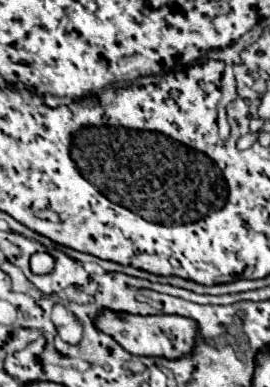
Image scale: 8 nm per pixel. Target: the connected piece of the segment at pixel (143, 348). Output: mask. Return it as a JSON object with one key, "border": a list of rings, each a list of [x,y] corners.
{"border":[[[101,311],[95,321],[95,329],[111,335],[117,343],[121,343],[123,349],[127,349],[133,355],[155,355],[155,357],[167,357],[177,359],[193,349],[193,337],[197,335],[197,323],[179,317],[179,315],[127,315],[119,311]]]}

